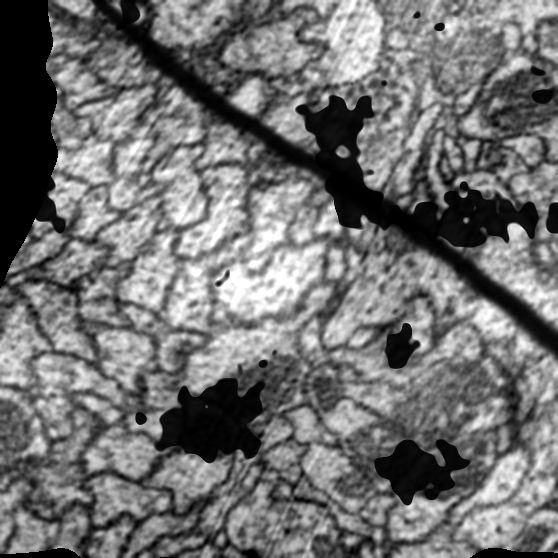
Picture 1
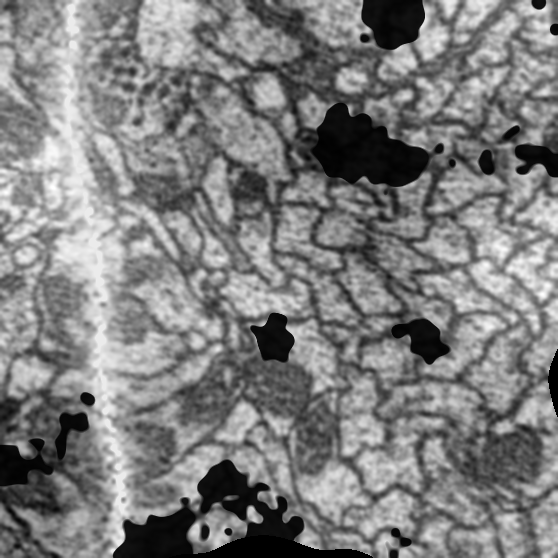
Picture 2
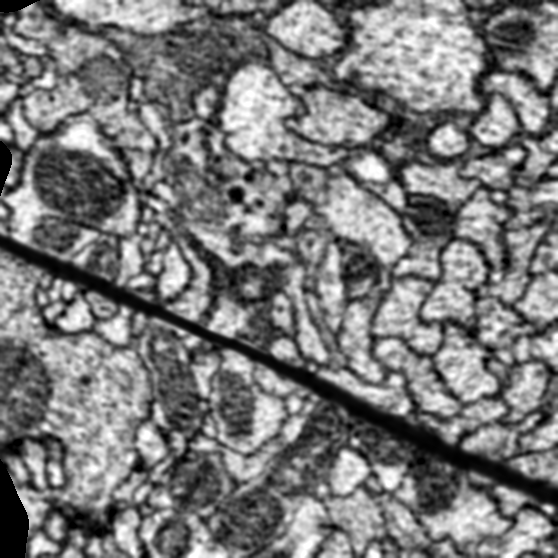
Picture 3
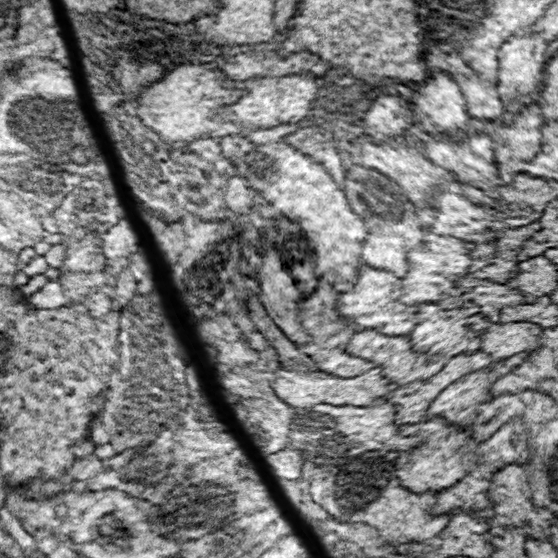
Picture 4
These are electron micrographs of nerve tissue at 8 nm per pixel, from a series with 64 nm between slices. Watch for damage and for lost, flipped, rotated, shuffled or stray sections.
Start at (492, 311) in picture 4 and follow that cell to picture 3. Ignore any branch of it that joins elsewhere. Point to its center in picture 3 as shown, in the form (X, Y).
(494, 324)

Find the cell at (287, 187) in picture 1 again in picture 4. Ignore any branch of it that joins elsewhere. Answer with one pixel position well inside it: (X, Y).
(330, 336)

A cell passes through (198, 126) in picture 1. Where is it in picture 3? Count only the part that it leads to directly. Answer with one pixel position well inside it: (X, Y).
(475, 222)

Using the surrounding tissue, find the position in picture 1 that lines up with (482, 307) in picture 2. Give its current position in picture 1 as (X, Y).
(41, 274)

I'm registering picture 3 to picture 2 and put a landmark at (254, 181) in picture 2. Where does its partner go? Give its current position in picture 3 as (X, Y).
(368, 257)

